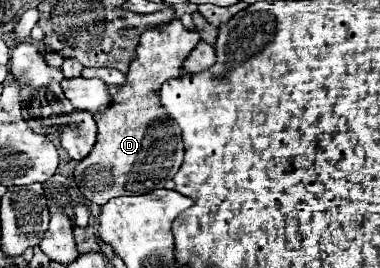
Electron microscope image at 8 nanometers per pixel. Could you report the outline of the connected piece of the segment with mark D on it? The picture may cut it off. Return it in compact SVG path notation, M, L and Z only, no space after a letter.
M172 19L166 29L150 29L140 37L136 59L130 63L126 85L112 97L110 111L96 115L98 141L88 157L84 157L76 169L74 179L82 195L102 207L114 197L142 195L154 189L164 189L182 165L184 145L178 125L162 113L158 103L158 91L168 77L180 77L184 73L184 61L198 45L200 35L184 29L178 19Z

